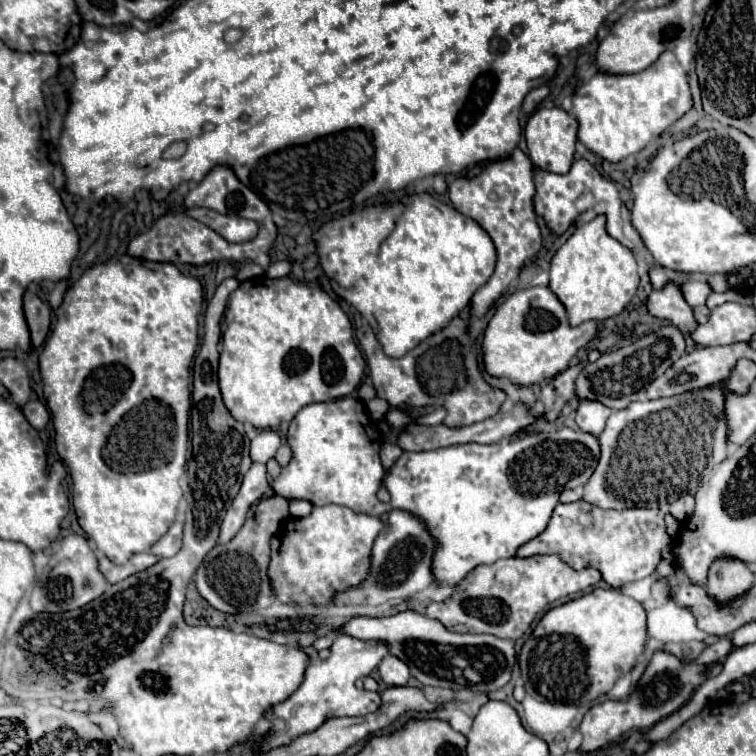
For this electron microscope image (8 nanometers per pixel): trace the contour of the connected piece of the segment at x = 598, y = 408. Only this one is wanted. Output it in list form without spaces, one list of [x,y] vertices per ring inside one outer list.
[[[581,399],[579,401],[579,407],[577,407],[575,421],[581,427],[581,431],[599,435],[603,431],[603,427],[605,427],[607,417],[611,415],[611,411],[613,409],[609,409],[607,405],[599,403],[595,399]]]

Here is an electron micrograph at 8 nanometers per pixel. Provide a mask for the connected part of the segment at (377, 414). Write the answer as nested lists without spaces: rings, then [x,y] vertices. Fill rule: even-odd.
[[[375,397],[375,399],[367,401],[367,411],[369,411],[369,415],[371,415],[371,419],[373,419],[373,421],[379,421],[379,419],[383,419],[383,417],[387,415],[389,405],[387,405],[383,399]]]

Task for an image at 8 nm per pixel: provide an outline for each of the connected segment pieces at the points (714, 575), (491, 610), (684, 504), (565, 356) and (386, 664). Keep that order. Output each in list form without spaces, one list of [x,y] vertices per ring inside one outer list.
[[[719,557],[709,567],[707,593],[711,593],[717,603],[725,605],[731,597],[739,597],[739,593],[751,589],[753,579],[755,575],[747,563],[733,557]]]
[[[557,555],[499,559],[493,565],[479,565],[469,571],[445,601],[429,603],[427,617],[441,621],[445,629],[455,633],[489,633],[499,639],[519,639],[531,631],[549,603],[583,591],[599,579],[601,573],[597,569],[573,571]]]
[[[683,493],[675,502],[670,506],[669,513],[675,519],[689,519],[695,507],[695,499],[688,493]]]
[[[549,287],[521,289],[509,295],[493,313],[483,333],[483,365],[491,377],[507,379],[519,387],[541,385],[563,373],[575,353],[597,333],[597,323],[571,327],[565,307]]]
[[[387,655],[379,663],[379,675],[381,675],[381,679],[387,685],[407,685],[407,681],[409,681],[409,667],[401,659],[397,659],[393,655]]]

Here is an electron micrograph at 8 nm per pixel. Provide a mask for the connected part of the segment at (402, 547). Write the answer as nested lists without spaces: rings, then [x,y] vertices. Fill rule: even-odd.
[[[393,509],[389,513],[387,525],[383,527],[379,537],[375,539],[373,553],[371,553],[371,573],[369,573],[367,581],[363,581],[359,589],[337,593],[333,603],[335,605],[361,605],[361,603],[379,605],[379,603],[385,603],[389,599],[409,597],[417,591],[423,591],[425,587],[429,587],[435,581],[433,571],[431,571],[435,547],[437,547],[437,541],[429,533],[423,519],[419,519],[407,511]],[[399,573],[405,573],[407,581],[399,581],[397,579]]]

